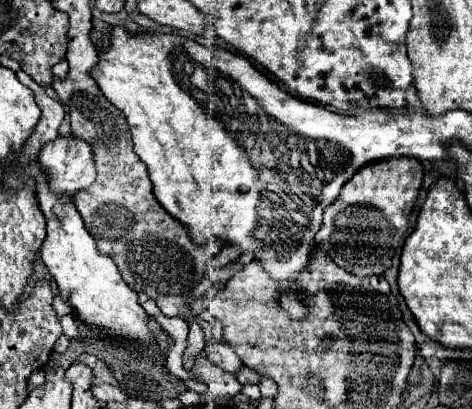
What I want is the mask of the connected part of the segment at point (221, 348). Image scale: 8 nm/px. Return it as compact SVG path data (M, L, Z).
M211 340L209 346L207 346L207 350L209 350L209 354L211 354L211 356L209 356L211 362L217 364L219 368L231 372L231 374L235 374L235 372L243 366L243 362L239 360L239 356L233 352L231 344L227 344L227 342L223 342L223 340L219 340L219 342Z

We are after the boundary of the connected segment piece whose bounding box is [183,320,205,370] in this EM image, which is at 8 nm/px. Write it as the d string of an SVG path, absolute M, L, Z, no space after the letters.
M191 320L191 336L189 336L189 346L187 346L187 352L185 352L185 368L189 370L191 364L193 364L193 358L195 358L195 352L199 352L201 348L205 346L205 332L201 328L201 324L197 320Z

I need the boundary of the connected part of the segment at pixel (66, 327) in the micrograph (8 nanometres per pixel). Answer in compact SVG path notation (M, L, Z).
M71 314L61 317L60 323L63 329L63 333L71 340L75 340L80 336L80 330L77 328L75 321Z

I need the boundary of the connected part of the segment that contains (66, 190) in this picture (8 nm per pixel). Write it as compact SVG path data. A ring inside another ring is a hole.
M57 138L49 144L45 144L41 148L39 154L39 166L47 176L49 182L49 190L59 198L67 198L69 202L73 202L75 194L89 188L91 182L95 180L95 160L93 160L93 150L87 146L87 142L83 140L75 140L75 138Z

